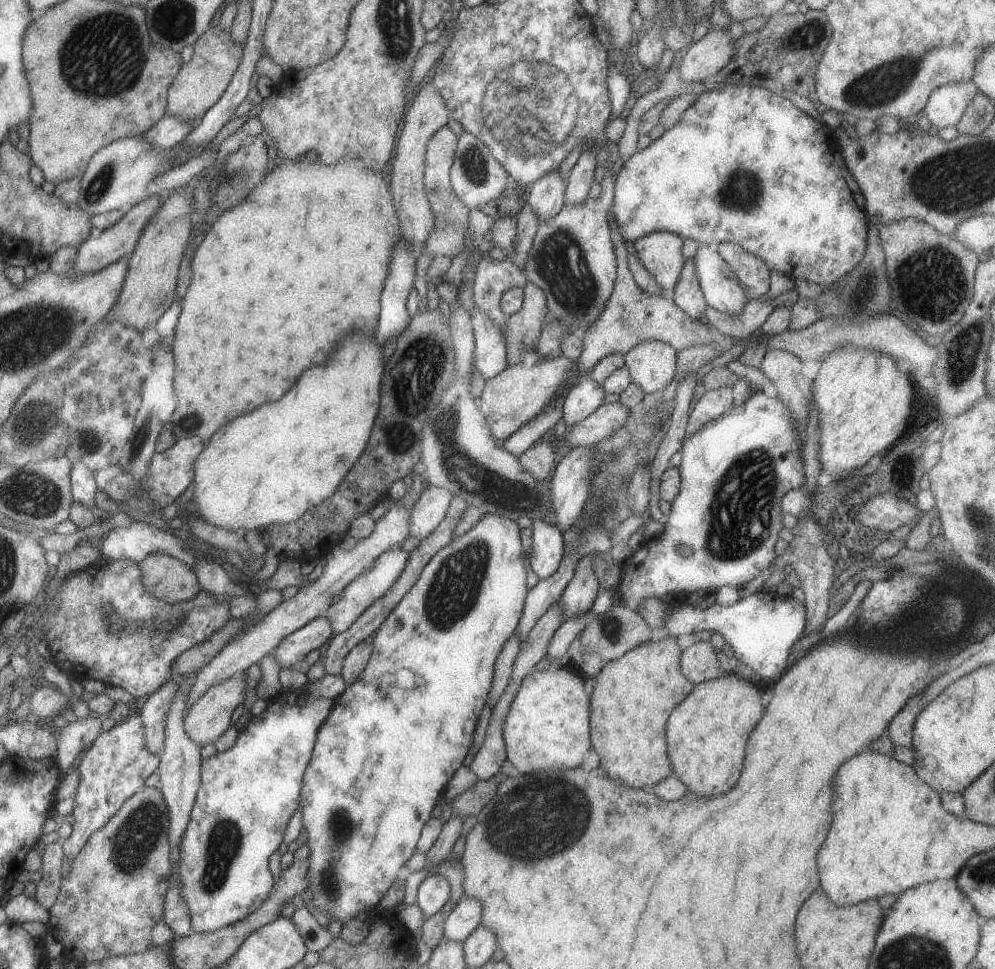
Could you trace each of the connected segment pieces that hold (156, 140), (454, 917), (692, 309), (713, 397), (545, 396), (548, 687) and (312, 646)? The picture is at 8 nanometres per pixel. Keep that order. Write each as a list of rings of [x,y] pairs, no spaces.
[[[166,114],[162,120],[152,126],[144,135],[141,135],[140,138],[154,144],[156,150],[166,150],[166,148],[176,147],[184,141],[184,138],[190,134],[195,125],[194,122],[186,122],[182,118]]]
[[[463,895],[444,922],[445,939],[463,943],[481,925],[481,917],[480,900]]]
[[[694,257],[686,260],[680,279],[676,284],[674,296],[669,297],[690,320],[698,322],[706,314],[708,306],[696,276]]]
[[[732,387],[700,391],[694,401],[688,426],[686,426],[686,437],[694,436],[698,430],[702,430],[716,418],[720,418],[730,408],[733,408]]]
[[[564,356],[558,358],[539,358],[534,366],[528,368],[522,362],[510,365],[496,377],[486,380],[481,398],[477,401],[479,410],[482,410],[494,441],[510,438],[516,430],[528,424],[536,414],[544,408],[550,408],[550,402],[556,400],[558,392],[570,390],[580,384],[585,376],[578,374],[576,362]]]
[[[561,668],[556,672],[534,671],[524,678],[518,694],[516,694],[508,716],[504,722],[504,743],[506,744],[506,761],[519,773],[530,774],[548,768],[566,770],[578,768],[584,764],[586,752],[591,750],[590,735],[590,696],[584,689],[585,680],[571,670]]]
[[[316,618],[303,628],[288,634],[274,650],[272,658],[280,662],[280,668],[290,668],[306,659],[312,651],[322,648],[323,644],[334,636],[334,630],[327,618]]]

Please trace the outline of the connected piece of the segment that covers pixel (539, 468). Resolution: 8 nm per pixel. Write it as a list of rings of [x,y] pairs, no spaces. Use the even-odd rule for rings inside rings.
[[[550,442],[536,443],[535,446],[528,448],[518,457],[522,468],[528,474],[532,474],[538,482],[546,480],[550,476],[552,468],[555,468],[556,454],[554,452],[554,445],[555,443]]]

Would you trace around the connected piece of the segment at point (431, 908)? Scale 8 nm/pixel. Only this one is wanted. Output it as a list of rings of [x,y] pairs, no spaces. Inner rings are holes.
[[[441,875],[428,876],[418,888],[417,905],[422,910],[424,918],[434,916],[451,898],[451,887],[448,880]]]

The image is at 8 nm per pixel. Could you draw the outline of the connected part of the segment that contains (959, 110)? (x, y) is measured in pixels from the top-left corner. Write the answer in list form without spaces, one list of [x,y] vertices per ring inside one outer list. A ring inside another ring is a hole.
[[[973,80],[942,86],[930,94],[924,116],[938,129],[956,126],[976,94],[979,92]]]

